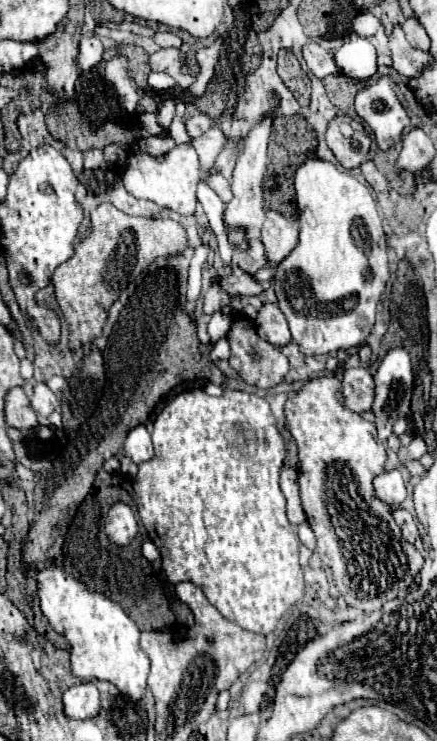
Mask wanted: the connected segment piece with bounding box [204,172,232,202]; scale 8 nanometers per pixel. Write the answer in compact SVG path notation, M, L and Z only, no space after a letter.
M208 172L208 174L204 176L204 182L206 182L206 184L220 196L220 200L228 202L228 200L232 198L230 184L228 184L228 180L226 180L220 172Z

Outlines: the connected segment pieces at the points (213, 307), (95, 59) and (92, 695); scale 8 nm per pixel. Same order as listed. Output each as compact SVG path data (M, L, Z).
M214 282L214 284L210 286L210 290L206 292L206 298L204 298L204 312L206 312L206 314L214 314L216 310L220 310L220 308L226 306L226 304L230 304L228 294L220 288L218 282Z
M96 36L84 38L84 40L80 42L78 68L80 68L80 70L90 70L90 68L94 68L94 66L102 60L102 54L104 54L104 48L102 48L100 38L96 38Z
M91 682L81 683L63 693L62 702L66 716L88 718L100 710L100 695Z

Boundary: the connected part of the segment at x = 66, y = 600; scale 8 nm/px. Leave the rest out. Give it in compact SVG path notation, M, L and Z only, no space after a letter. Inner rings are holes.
M54 560L52 566L42 570L30 566L26 576L38 582L42 614L48 618L50 626L72 646L72 674L82 680L96 678L112 682L130 700L140 700L146 692L150 660L140 648L140 630L136 622L122 610L122 606L102 592L92 590L86 582L66 574L62 560Z

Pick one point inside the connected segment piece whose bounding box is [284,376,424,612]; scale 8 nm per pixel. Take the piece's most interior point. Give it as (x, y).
(340, 455)

